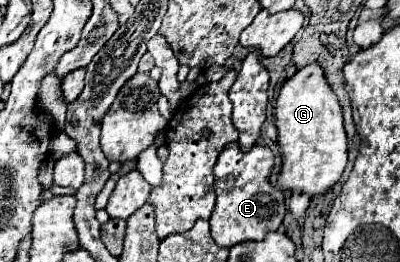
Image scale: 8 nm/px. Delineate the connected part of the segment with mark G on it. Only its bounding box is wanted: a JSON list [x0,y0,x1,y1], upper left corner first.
[275,65,347,197]

